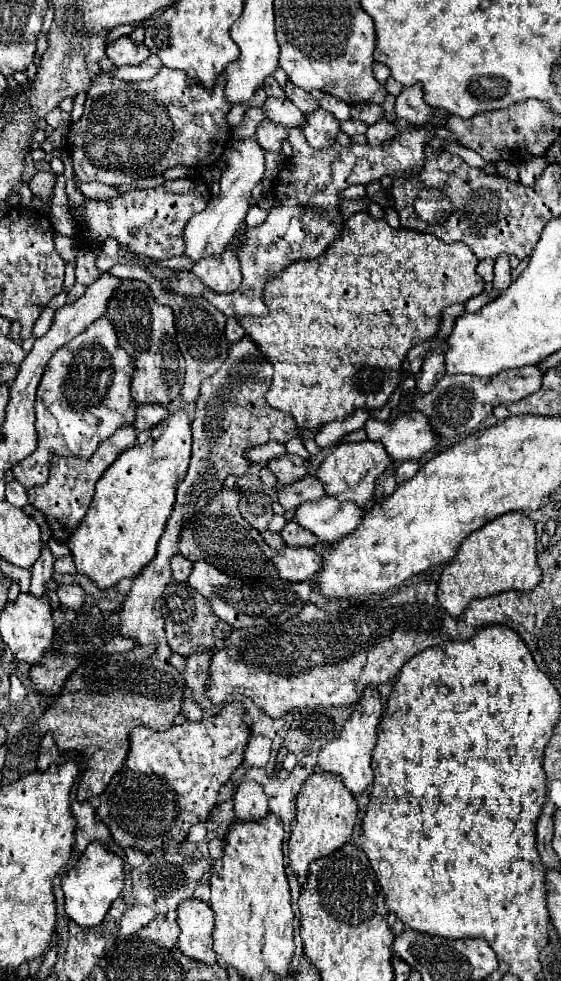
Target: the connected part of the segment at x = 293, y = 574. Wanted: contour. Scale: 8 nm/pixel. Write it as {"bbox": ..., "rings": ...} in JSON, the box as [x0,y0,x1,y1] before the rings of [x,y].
{"bbox":[273,548,321,582],"rings":[[[283,548],[273,562],[279,576],[289,582],[311,580],[321,570],[321,556],[313,548]]]}

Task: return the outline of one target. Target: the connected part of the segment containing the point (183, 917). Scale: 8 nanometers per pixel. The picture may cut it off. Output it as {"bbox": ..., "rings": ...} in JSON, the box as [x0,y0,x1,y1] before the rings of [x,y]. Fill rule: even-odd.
{"bbox":[177,900,215,964],"rings":[[[185,900],[177,908],[177,924],[181,928],[179,934],[179,950],[201,962],[201,964],[215,964],[213,952],[213,912],[201,900]]]}

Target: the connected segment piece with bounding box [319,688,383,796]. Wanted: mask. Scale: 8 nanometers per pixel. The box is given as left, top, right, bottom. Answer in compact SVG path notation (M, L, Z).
M367 688L365 696L361 696L361 700L355 704L351 718L345 722L339 738L335 738L329 746L325 746L319 752L319 766L323 768L323 772L329 774L337 774L341 776L345 788L353 794L359 796L361 792L365 792L365 788L373 782L373 768L371 768L371 754L375 748L375 740L377 740L377 724L381 720L383 714L383 706L379 700L377 690Z

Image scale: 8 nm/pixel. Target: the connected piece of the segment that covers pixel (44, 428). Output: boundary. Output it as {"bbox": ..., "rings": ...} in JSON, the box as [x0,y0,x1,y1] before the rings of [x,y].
{"bbox":[13,316,137,488],"rings":[[[105,316],[89,324],[79,336],[61,346],[61,350],[57,350],[49,360],[37,390],[37,448],[25,460],[13,466],[15,480],[19,480],[25,488],[45,484],[53,454],[89,458],[105,438],[115,434],[115,430],[133,424],[137,404],[129,392],[131,376],[133,362],[129,354],[119,348],[117,334]]]}

